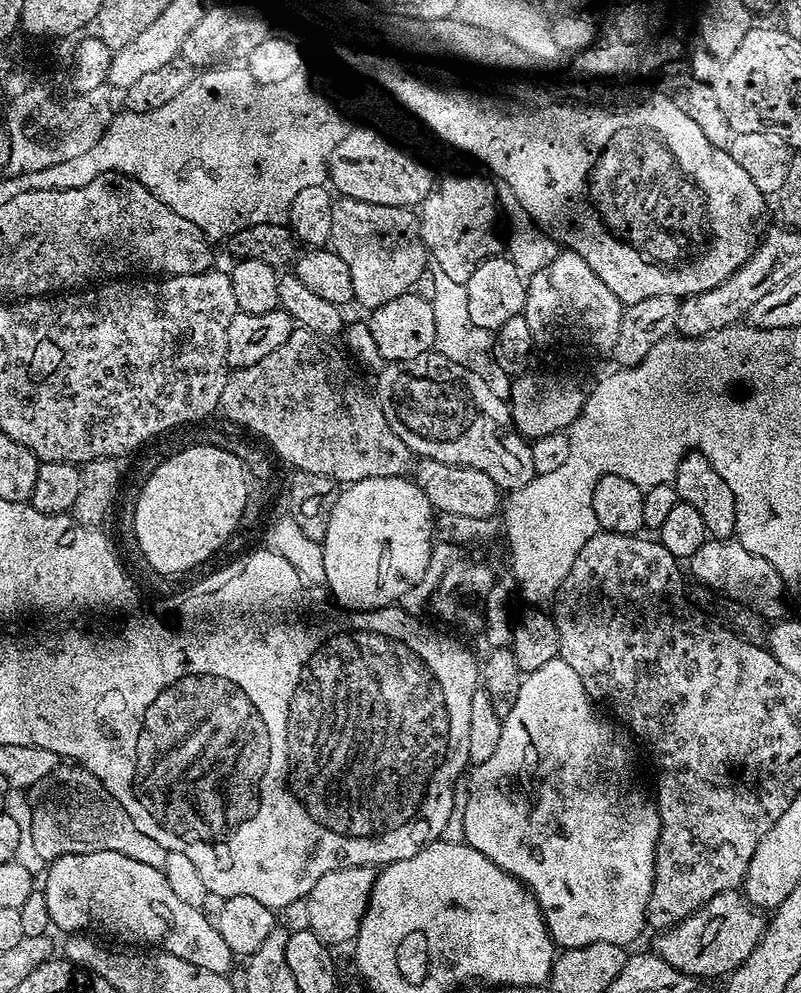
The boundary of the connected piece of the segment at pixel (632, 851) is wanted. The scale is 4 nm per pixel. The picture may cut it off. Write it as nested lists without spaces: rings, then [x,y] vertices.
[[[557,658],[546,662],[542,670],[527,673],[521,679],[518,702],[514,702],[514,710],[510,710],[510,714],[503,717],[500,736],[494,742],[493,748],[496,749],[485,764],[477,766],[472,789],[468,792],[468,801],[464,804],[463,839],[471,848],[486,854],[500,868],[515,876],[521,884],[530,889],[540,904],[540,913],[548,923],[553,943],[561,949],[581,948],[594,942],[610,942],[621,946],[634,943],[639,938],[644,923],[649,923],[648,903],[656,881],[656,848],[660,845],[661,827],[657,801],[650,795],[649,789],[648,792],[644,789],[644,780],[640,777],[639,766],[636,765],[637,745],[629,739],[619,723],[611,719],[600,721],[595,710],[597,711],[592,697],[589,696],[586,686],[582,686],[582,678],[578,678],[577,672],[570,667],[570,662]]]

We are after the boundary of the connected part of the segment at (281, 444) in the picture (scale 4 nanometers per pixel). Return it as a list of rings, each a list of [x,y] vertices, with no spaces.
[[[297,327],[290,334],[290,338],[286,338],[286,342],[282,342],[282,346],[278,346],[278,350],[274,350],[274,354],[262,358],[262,362],[258,362],[249,368],[235,369],[235,371],[229,375],[226,386],[222,390],[219,411],[221,413],[224,412],[225,418],[233,420],[238,427],[249,428],[254,435],[261,436],[261,438],[269,444],[267,447],[271,449],[273,453],[276,451],[277,454],[280,455],[290,467],[292,467],[292,470],[331,476],[333,480],[344,486],[353,484],[359,480],[378,478],[379,476],[407,477],[414,468],[414,453],[412,453],[412,451],[406,446],[406,442],[402,442],[402,438],[398,438],[398,434],[394,434],[394,430],[390,430],[390,422],[386,422],[386,418],[382,414],[380,405],[376,402],[375,395],[373,395],[369,389],[367,392],[362,385],[355,384],[352,380],[343,380],[338,373],[332,372],[332,364],[328,361],[328,356],[324,353],[324,348],[319,343],[323,344],[311,331],[309,331],[309,329]]]

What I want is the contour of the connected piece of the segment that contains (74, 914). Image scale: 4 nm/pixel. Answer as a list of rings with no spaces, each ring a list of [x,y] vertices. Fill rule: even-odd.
[[[114,850],[67,852],[47,866],[48,877],[44,880],[42,891],[46,906],[50,906],[53,925],[57,929],[60,927],[64,934],[80,934],[92,930],[88,928],[101,928],[120,940],[136,944],[132,946],[151,946],[161,952],[174,954],[174,958],[186,958],[186,962],[194,962],[194,966],[202,966],[211,972],[231,973],[234,954],[230,946],[226,946],[226,938],[222,938],[211,919],[203,916],[205,913],[201,909],[190,906],[190,902],[182,902],[182,898],[174,894],[161,869],[146,866],[146,862],[138,862]]]

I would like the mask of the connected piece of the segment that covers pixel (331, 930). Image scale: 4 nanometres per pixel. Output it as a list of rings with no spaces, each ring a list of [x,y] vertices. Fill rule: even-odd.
[[[375,867],[339,868],[323,878],[318,878],[306,897],[308,904],[307,927],[311,928],[325,944],[337,946],[355,941],[360,933],[360,923],[364,920],[364,913],[368,910],[368,901],[373,893],[378,879]]]

